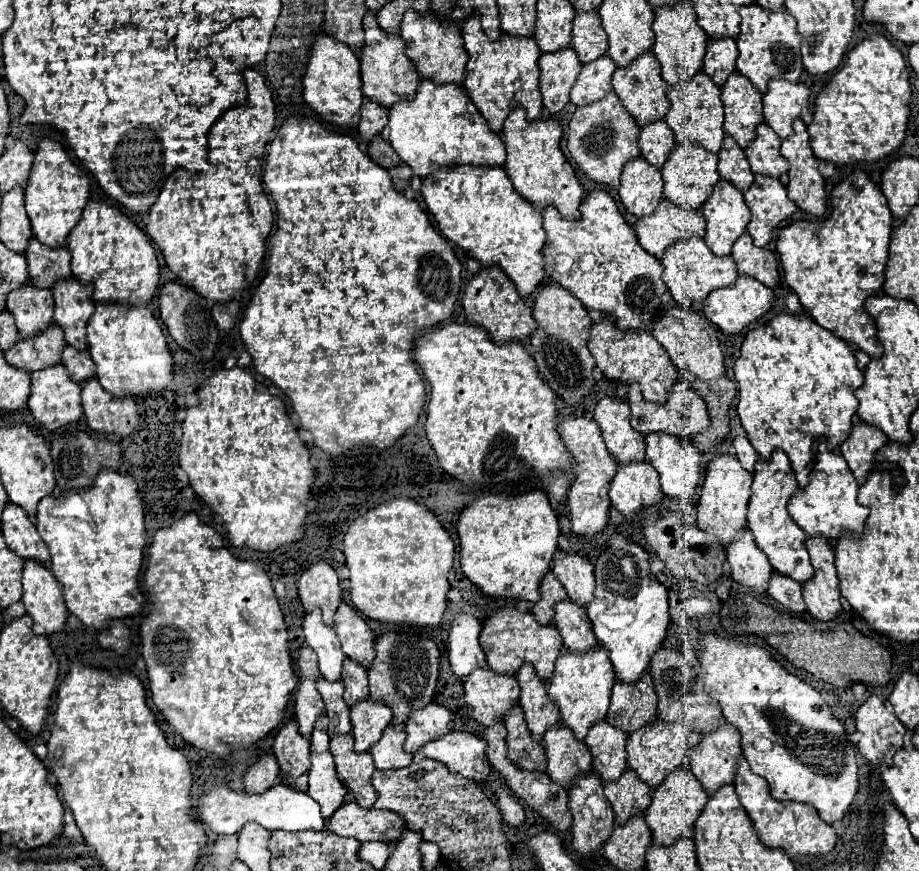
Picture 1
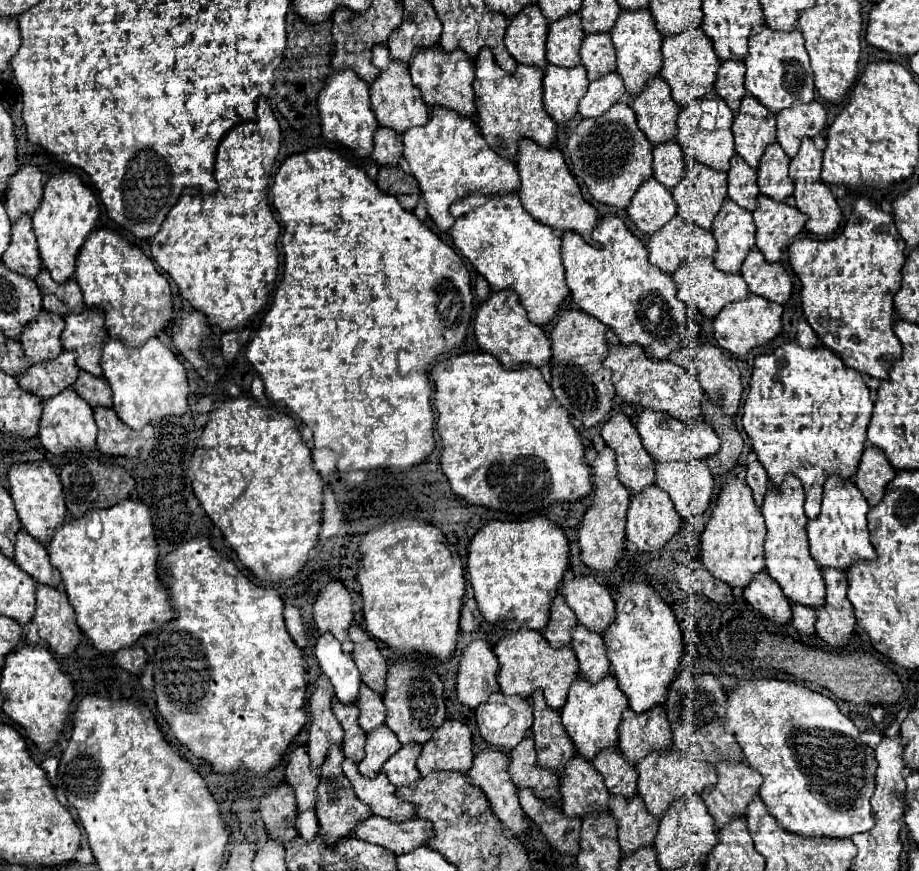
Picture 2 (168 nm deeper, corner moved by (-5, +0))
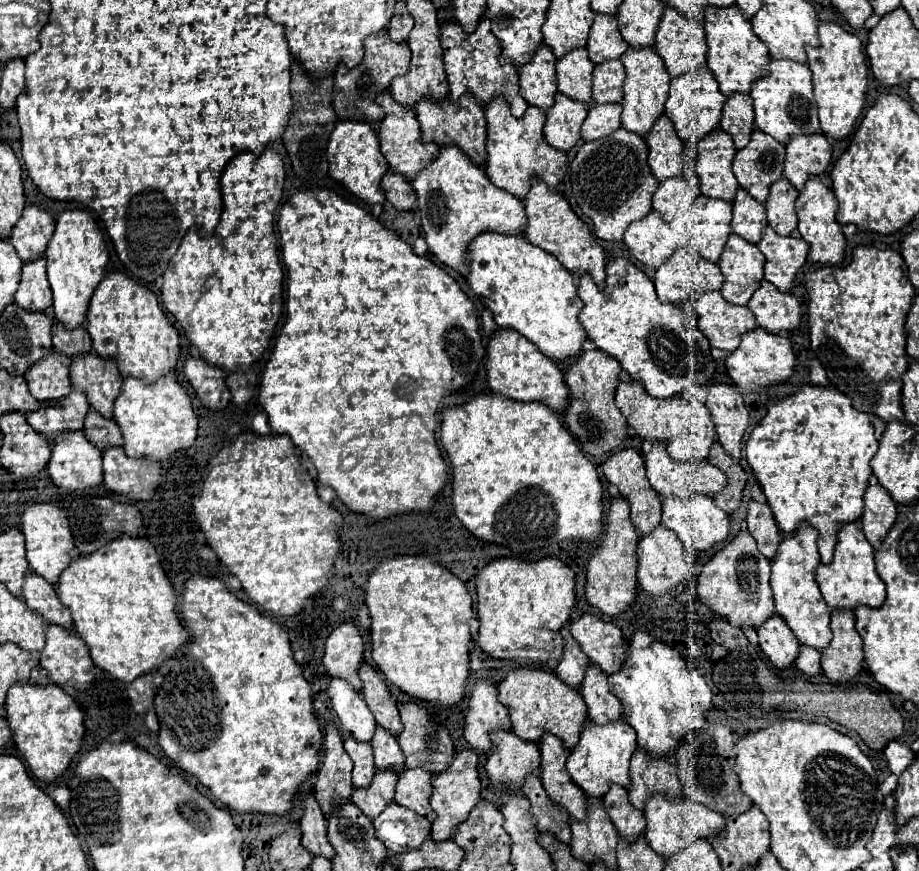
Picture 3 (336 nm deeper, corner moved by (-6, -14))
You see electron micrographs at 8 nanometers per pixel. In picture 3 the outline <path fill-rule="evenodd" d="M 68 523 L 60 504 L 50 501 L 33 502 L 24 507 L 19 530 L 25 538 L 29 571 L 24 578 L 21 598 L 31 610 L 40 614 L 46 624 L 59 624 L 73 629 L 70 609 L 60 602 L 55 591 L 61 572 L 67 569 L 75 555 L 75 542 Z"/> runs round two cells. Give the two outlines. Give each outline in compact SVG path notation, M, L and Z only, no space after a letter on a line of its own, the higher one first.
M33 502L26 504L21 514L19 530L25 538L26 558L29 569L44 577L50 584L57 585L60 574L67 569L75 555L74 538L68 526L66 514L60 504L53 502Z
M29 569L24 578L21 598L31 610L40 614L46 624L59 624L73 629L70 609L60 602L55 587L40 574Z

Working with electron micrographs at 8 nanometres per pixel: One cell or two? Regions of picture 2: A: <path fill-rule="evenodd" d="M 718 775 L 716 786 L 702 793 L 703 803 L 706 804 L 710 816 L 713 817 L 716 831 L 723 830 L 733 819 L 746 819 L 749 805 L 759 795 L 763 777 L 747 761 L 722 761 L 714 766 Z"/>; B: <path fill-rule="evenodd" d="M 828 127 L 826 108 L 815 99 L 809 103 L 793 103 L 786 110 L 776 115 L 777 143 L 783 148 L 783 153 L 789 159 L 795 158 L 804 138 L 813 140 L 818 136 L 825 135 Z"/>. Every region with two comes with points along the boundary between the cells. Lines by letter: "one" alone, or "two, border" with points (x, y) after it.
A: one
B: one

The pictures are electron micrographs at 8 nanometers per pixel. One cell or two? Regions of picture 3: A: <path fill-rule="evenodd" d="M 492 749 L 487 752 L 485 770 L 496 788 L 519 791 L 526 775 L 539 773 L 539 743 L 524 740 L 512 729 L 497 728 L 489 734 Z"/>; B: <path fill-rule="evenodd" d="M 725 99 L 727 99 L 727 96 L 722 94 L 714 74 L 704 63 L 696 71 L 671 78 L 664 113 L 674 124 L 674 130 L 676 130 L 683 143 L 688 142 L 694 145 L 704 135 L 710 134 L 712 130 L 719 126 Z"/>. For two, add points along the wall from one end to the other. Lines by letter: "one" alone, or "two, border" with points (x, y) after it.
A: one
B: one

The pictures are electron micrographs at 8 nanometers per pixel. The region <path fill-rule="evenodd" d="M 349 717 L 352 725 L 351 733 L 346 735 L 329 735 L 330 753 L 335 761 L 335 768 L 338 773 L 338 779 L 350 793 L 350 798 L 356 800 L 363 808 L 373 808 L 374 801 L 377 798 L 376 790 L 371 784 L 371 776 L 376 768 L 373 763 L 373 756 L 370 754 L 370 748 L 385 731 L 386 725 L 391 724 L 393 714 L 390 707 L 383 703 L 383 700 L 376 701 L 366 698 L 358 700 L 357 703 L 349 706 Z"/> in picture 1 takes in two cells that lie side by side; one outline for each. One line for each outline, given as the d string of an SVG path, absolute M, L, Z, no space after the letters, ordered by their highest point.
M366 698L358 700L349 706L351 736L354 738L355 752L367 752L378 743L378 739L385 731L386 725L391 724L393 714L390 707L383 700L376 701Z
M351 733L346 735L329 735L330 753L335 761L338 779L363 808L373 808L377 798L376 790L371 784L371 776L376 768L370 751L355 752L354 738Z

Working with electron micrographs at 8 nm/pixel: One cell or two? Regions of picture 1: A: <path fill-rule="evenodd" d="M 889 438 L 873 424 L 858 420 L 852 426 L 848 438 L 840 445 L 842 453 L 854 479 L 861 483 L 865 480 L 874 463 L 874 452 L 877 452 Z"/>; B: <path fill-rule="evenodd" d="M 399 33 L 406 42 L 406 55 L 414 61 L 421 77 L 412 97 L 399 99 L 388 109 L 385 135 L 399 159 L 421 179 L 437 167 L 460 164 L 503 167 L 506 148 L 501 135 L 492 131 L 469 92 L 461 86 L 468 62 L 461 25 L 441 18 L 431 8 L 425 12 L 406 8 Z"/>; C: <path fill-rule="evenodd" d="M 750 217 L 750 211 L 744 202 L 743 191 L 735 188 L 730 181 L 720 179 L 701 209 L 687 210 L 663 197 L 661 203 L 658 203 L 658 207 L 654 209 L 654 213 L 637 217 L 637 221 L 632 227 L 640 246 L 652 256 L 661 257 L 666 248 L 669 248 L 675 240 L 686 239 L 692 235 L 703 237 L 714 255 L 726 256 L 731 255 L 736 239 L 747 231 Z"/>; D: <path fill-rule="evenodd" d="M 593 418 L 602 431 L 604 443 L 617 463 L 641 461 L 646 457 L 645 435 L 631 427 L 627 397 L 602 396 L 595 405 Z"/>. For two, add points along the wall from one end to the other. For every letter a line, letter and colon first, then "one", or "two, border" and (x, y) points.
A: one
B: two, border (421, 78), (428, 76), (437, 83), (452, 82), (460, 85)
C: two, border (701, 209), (705, 224), (704, 236)
D: one

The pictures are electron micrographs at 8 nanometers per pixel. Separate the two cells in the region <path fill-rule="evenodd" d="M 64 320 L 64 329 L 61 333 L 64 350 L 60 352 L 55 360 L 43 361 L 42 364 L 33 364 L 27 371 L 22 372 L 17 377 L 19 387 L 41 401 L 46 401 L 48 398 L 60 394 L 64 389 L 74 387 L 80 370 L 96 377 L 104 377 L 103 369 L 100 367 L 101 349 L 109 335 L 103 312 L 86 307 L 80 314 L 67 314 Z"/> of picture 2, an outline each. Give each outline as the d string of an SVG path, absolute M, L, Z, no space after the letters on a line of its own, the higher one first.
M86 307L80 314L67 314L64 320L61 333L63 349L75 352L76 364L80 370L104 377L100 367L101 349L109 335L103 312Z
M64 349L55 360L33 364L17 377L17 382L22 390L46 401L64 389L74 387L79 372L75 352Z

